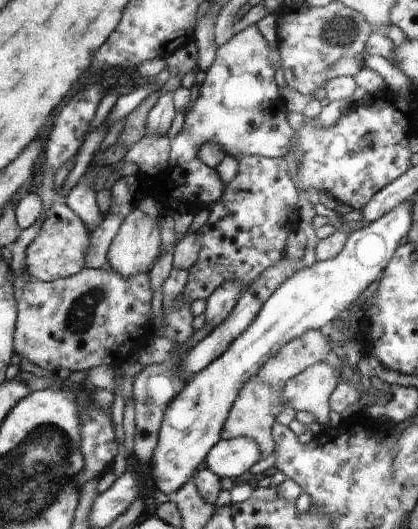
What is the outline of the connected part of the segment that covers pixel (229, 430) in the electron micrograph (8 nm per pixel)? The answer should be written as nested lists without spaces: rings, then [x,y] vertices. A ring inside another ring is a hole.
[[[317,329],[309,331],[299,339],[293,339],[289,344],[285,344],[251,380],[244,384],[244,388],[237,396],[236,402],[233,403],[232,412],[224,424],[223,438],[253,438],[264,450],[261,461],[271,456],[276,449],[276,440],[272,434],[273,427],[276,424],[281,424],[281,412],[285,412],[285,409],[289,408],[288,401],[284,398],[285,386],[301,372],[315,367],[316,364],[324,363],[327,354],[331,351],[327,336]]]

